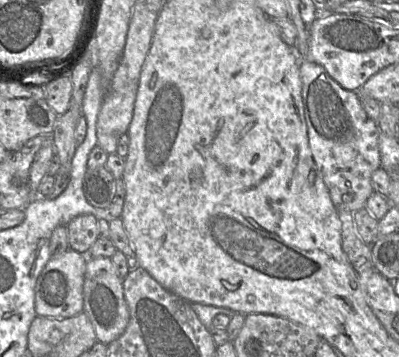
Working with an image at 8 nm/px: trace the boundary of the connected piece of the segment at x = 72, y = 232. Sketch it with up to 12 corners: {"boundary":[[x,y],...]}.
{"boundary":[[79,215],[66,227],[69,247],[88,255],[99,238],[97,218]]}

